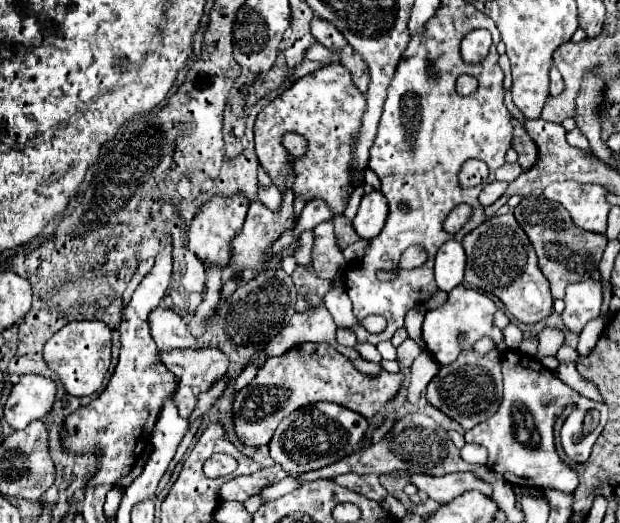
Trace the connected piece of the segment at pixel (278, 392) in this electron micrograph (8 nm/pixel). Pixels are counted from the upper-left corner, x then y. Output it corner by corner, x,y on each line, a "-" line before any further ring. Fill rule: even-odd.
301,343
279,357
269,357
255,379
243,387
233,401
233,429
245,447
267,445
283,417
311,401
333,401
363,417
373,417
385,409
403,381
401,373
381,369
377,377
365,375
353,363
327,343

